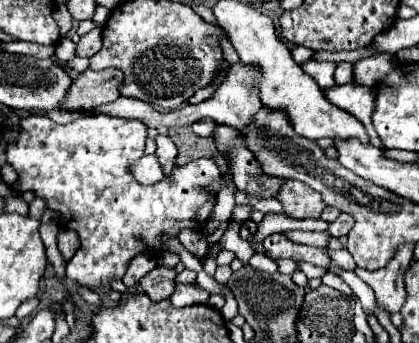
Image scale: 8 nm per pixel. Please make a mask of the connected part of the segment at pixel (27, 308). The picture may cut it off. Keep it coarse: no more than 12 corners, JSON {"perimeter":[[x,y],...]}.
{"perimeter":[[38,296],[28,298],[16,310],[20,320],[28,318],[38,308]]}

